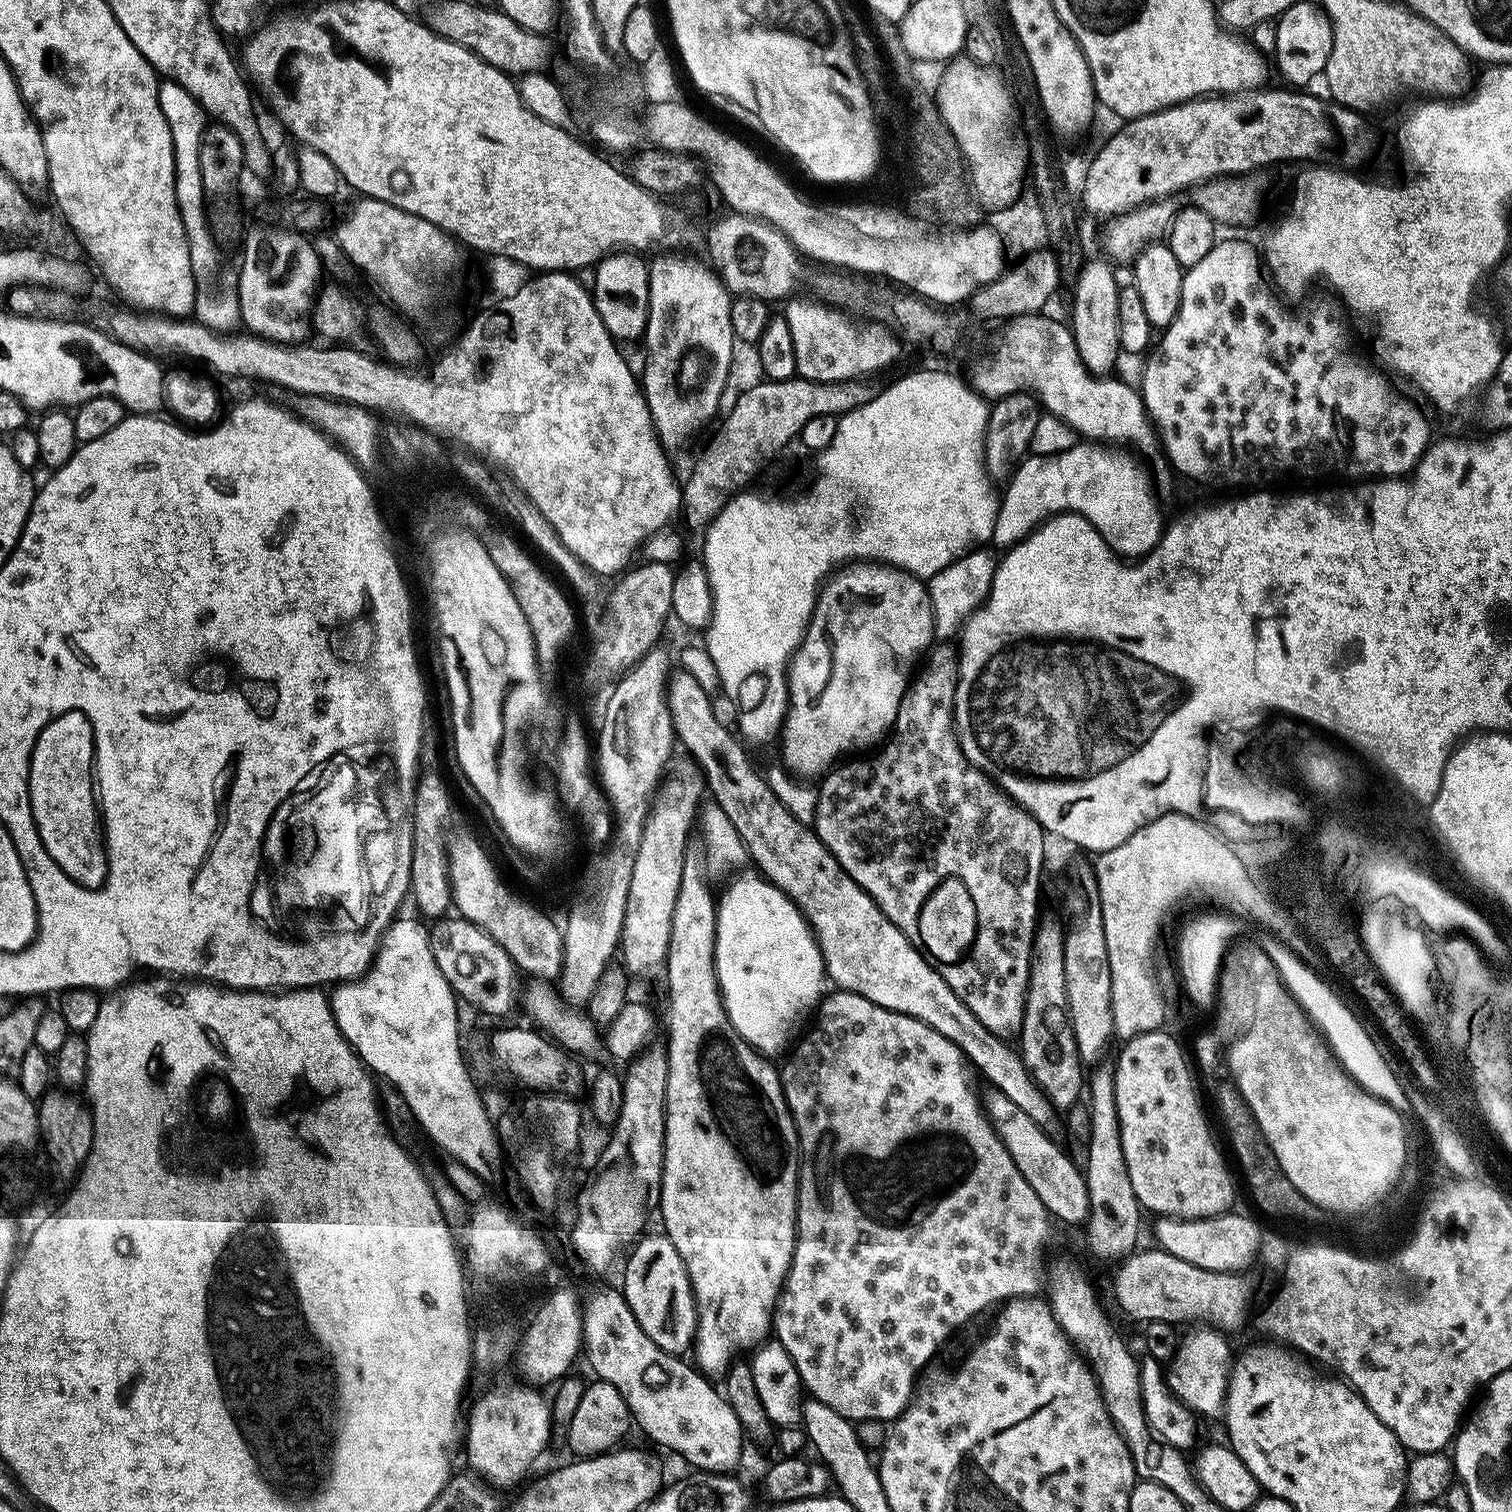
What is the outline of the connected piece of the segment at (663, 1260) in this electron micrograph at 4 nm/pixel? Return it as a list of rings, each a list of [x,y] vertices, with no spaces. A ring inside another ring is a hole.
[[[667,1234],[659,1235],[645,1235],[635,1241],[636,1249],[629,1254],[624,1268],[622,1291],[638,1326],[642,1326],[650,1342],[667,1352],[684,1354],[693,1347],[696,1335],[696,1300],[678,1250],[674,1250]]]

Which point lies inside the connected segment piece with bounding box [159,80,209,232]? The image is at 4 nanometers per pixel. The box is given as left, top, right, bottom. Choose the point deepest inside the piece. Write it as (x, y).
(188, 121)

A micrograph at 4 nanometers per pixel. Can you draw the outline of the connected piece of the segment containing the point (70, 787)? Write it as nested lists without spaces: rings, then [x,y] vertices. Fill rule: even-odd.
[[[75,712],[74,714],[66,714],[58,717],[54,722],[50,722],[42,730],[42,734],[38,738],[38,742],[32,751],[32,761],[30,762],[30,778],[28,785],[30,786],[30,802],[34,810],[34,822],[38,826],[38,834],[42,838],[42,842],[46,846],[46,850],[50,854],[50,858],[54,858],[54,862],[58,862],[58,866],[62,866],[62,870],[66,870],[66,874],[74,882],[78,882],[84,888],[103,888],[104,881],[108,874],[108,853],[106,851],[106,840],[102,835],[102,820],[98,815],[98,792],[94,787],[94,761],[96,758],[96,739],[92,736],[92,729],[85,718],[83,712]]]

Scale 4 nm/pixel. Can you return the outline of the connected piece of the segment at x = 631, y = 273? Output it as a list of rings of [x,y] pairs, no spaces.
[[[615,252],[604,257],[595,267],[594,286],[592,285],[595,308],[603,324],[613,336],[613,339],[622,341],[639,339],[647,327],[649,306],[649,274],[646,260],[642,260],[634,252]]]

